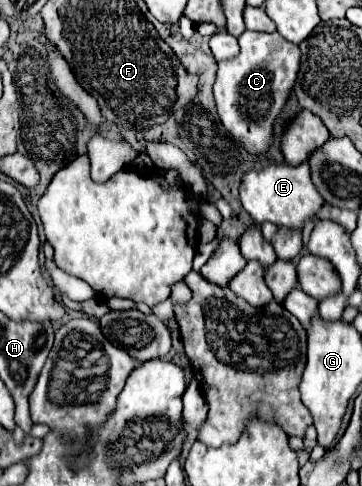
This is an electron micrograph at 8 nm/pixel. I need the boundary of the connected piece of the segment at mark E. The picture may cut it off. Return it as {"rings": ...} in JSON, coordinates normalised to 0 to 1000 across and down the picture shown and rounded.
{"rings":[[[848,333],[826,342],[743,337],[721,350],[693,350],[671,362],[660,399],[666,399],[671,428],[710,461],[754,457],[765,465],[787,465],[804,473],[831,473],[848,453],[870,453],[870,440],[898,420],[870,379],[859,374],[859,354]]]}

